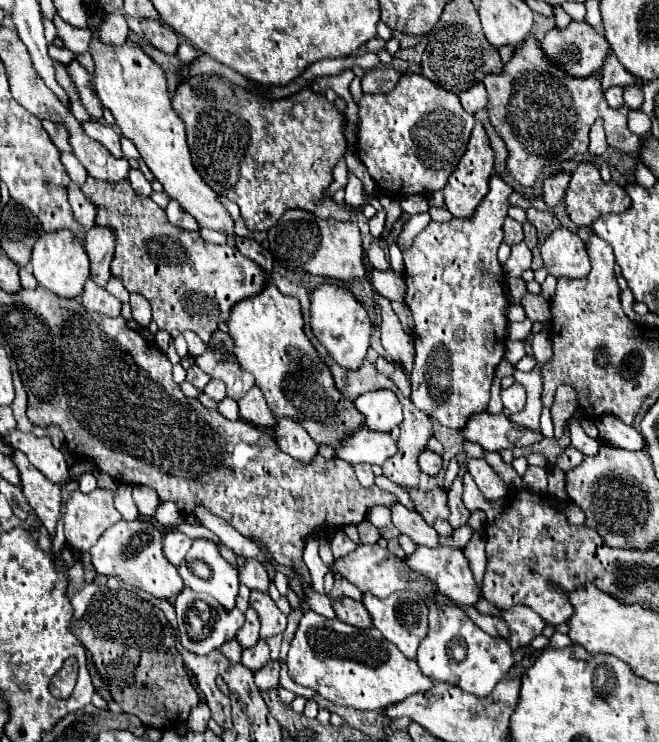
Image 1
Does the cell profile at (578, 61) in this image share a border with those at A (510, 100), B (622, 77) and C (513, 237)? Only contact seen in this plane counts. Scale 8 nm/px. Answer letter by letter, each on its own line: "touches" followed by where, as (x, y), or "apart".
A: touches (562, 67)
B: touches (603, 62)
C: apart

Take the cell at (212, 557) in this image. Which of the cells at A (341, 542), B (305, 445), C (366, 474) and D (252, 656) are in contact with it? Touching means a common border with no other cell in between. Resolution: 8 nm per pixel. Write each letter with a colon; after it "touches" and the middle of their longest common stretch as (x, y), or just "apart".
A: apart
B: apart
C: apart
D: apart

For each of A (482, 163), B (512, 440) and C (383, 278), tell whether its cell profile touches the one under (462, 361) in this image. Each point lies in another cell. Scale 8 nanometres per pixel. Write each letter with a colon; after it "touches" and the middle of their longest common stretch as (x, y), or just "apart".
A: touches (479, 202)
B: touches (471, 415)
C: touches (405, 285)

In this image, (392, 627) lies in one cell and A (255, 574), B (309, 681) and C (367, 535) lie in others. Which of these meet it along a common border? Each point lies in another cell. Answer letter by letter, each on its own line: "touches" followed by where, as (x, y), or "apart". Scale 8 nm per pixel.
A: apart
B: touches (392, 644)
C: apart

